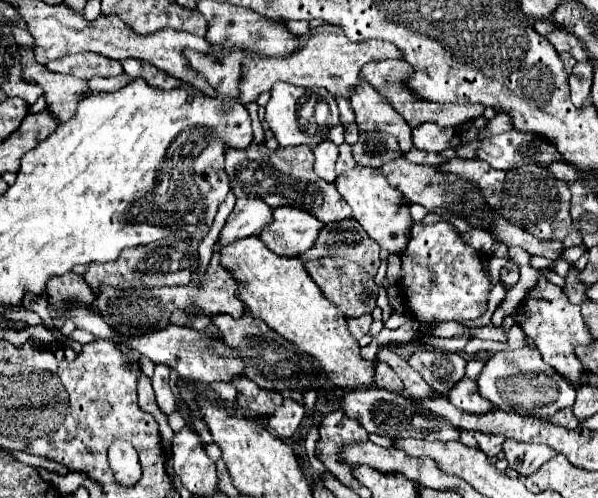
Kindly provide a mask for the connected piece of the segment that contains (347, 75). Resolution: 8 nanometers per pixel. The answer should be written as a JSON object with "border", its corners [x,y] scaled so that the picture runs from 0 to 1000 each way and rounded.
{"border":[[[533,52],[523,56],[497,96],[497,104],[477,116],[436,116],[413,112],[403,161],[403,205],[416,209],[433,197],[436,185],[450,185],[460,165],[483,165],[507,177],[547,177],[557,193],[587,197],[587,181],[594,181],[597,165],[604,165],[604,137],[617,124],[634,124],[647,116],[674,116],[674,104],[661,96],[661,88],[644,80],[614,80],[614,84],[587,84],[567,52]]]}

